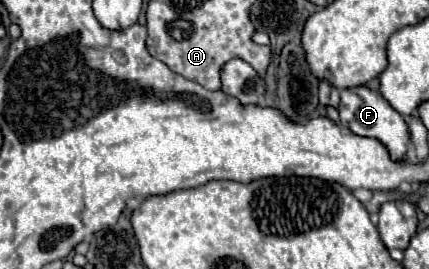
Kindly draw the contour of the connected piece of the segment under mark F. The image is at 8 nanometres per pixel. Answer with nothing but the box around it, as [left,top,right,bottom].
[339,86,411,162]

